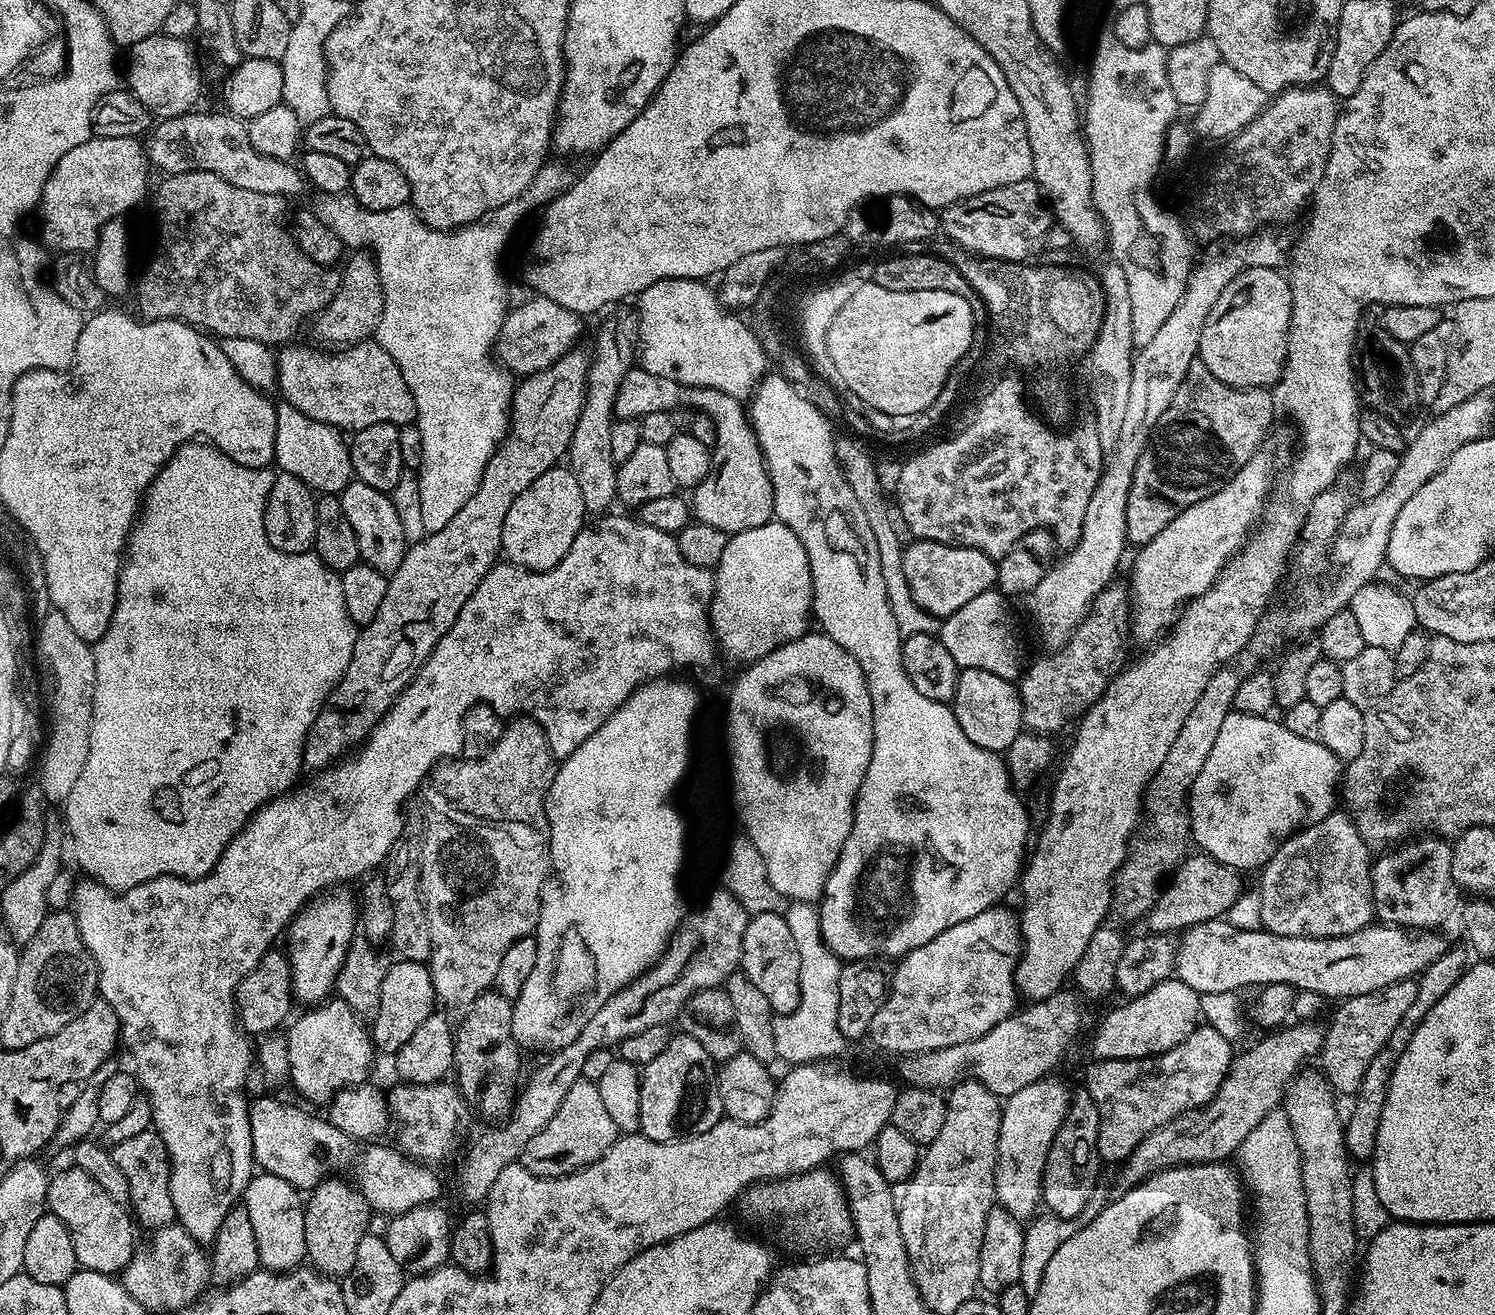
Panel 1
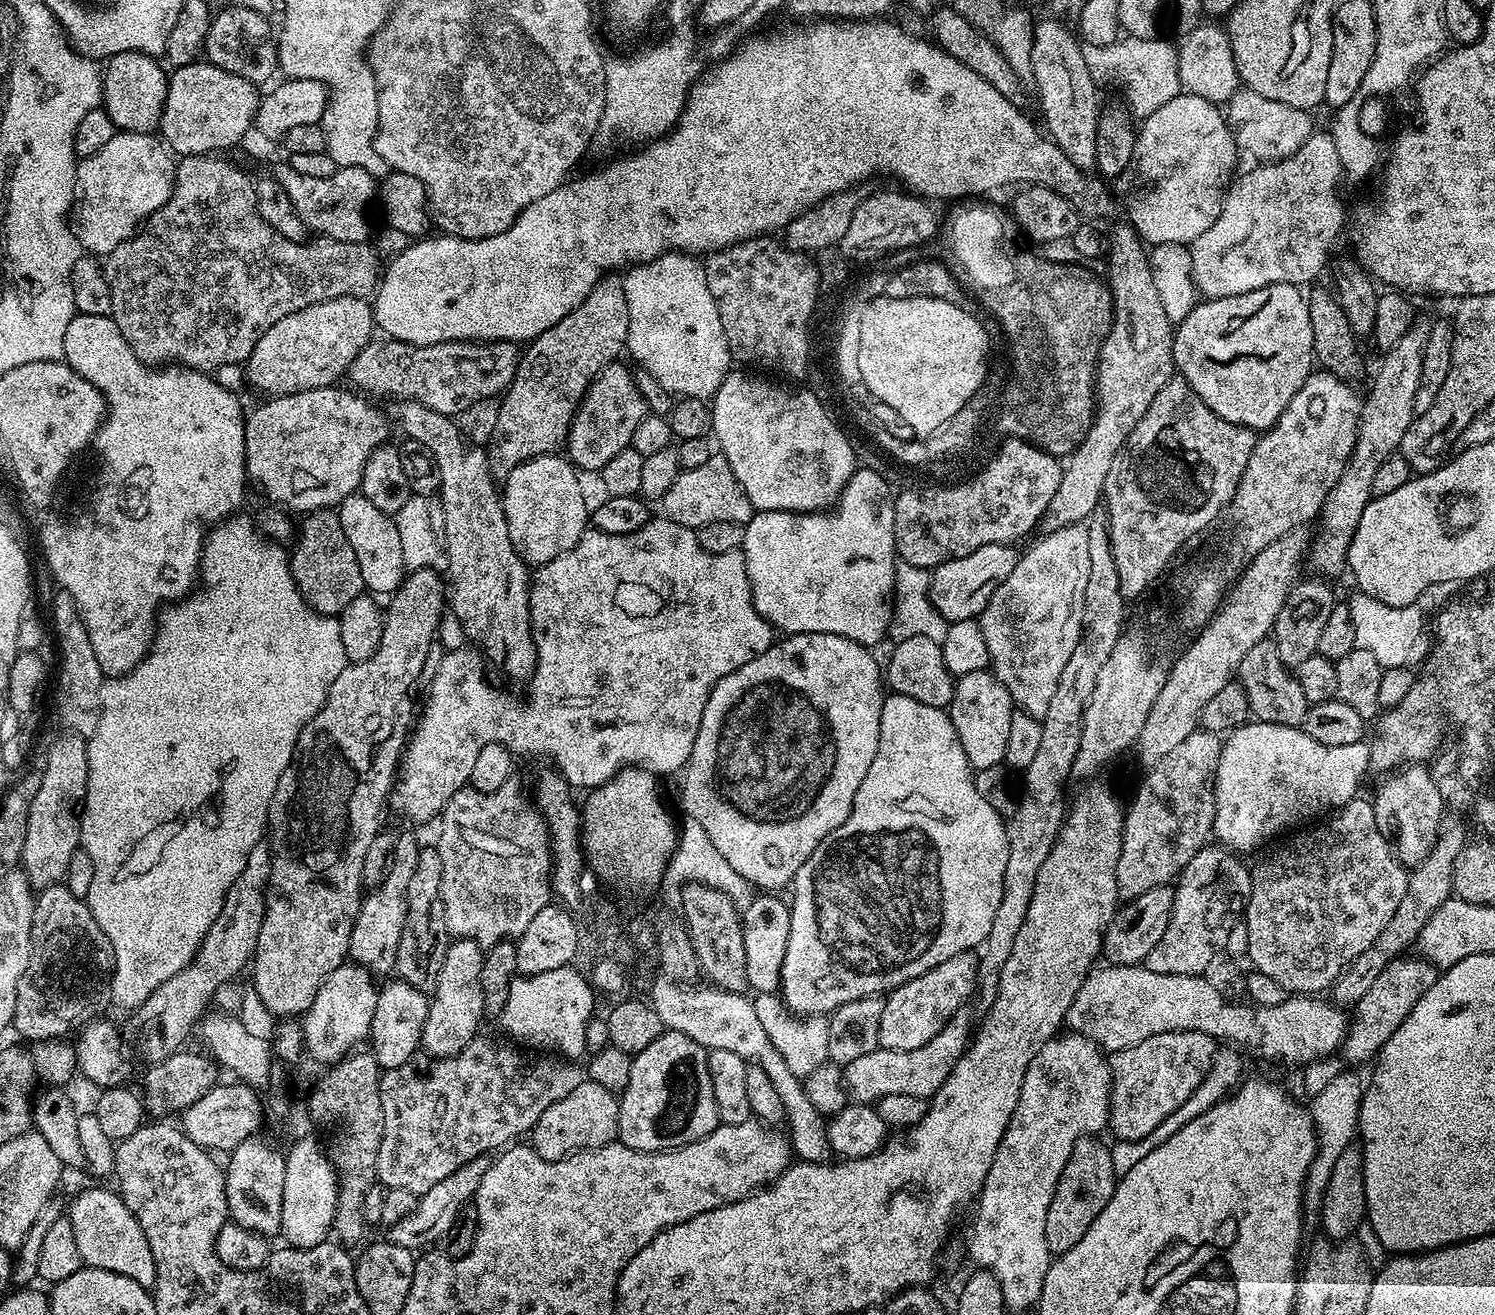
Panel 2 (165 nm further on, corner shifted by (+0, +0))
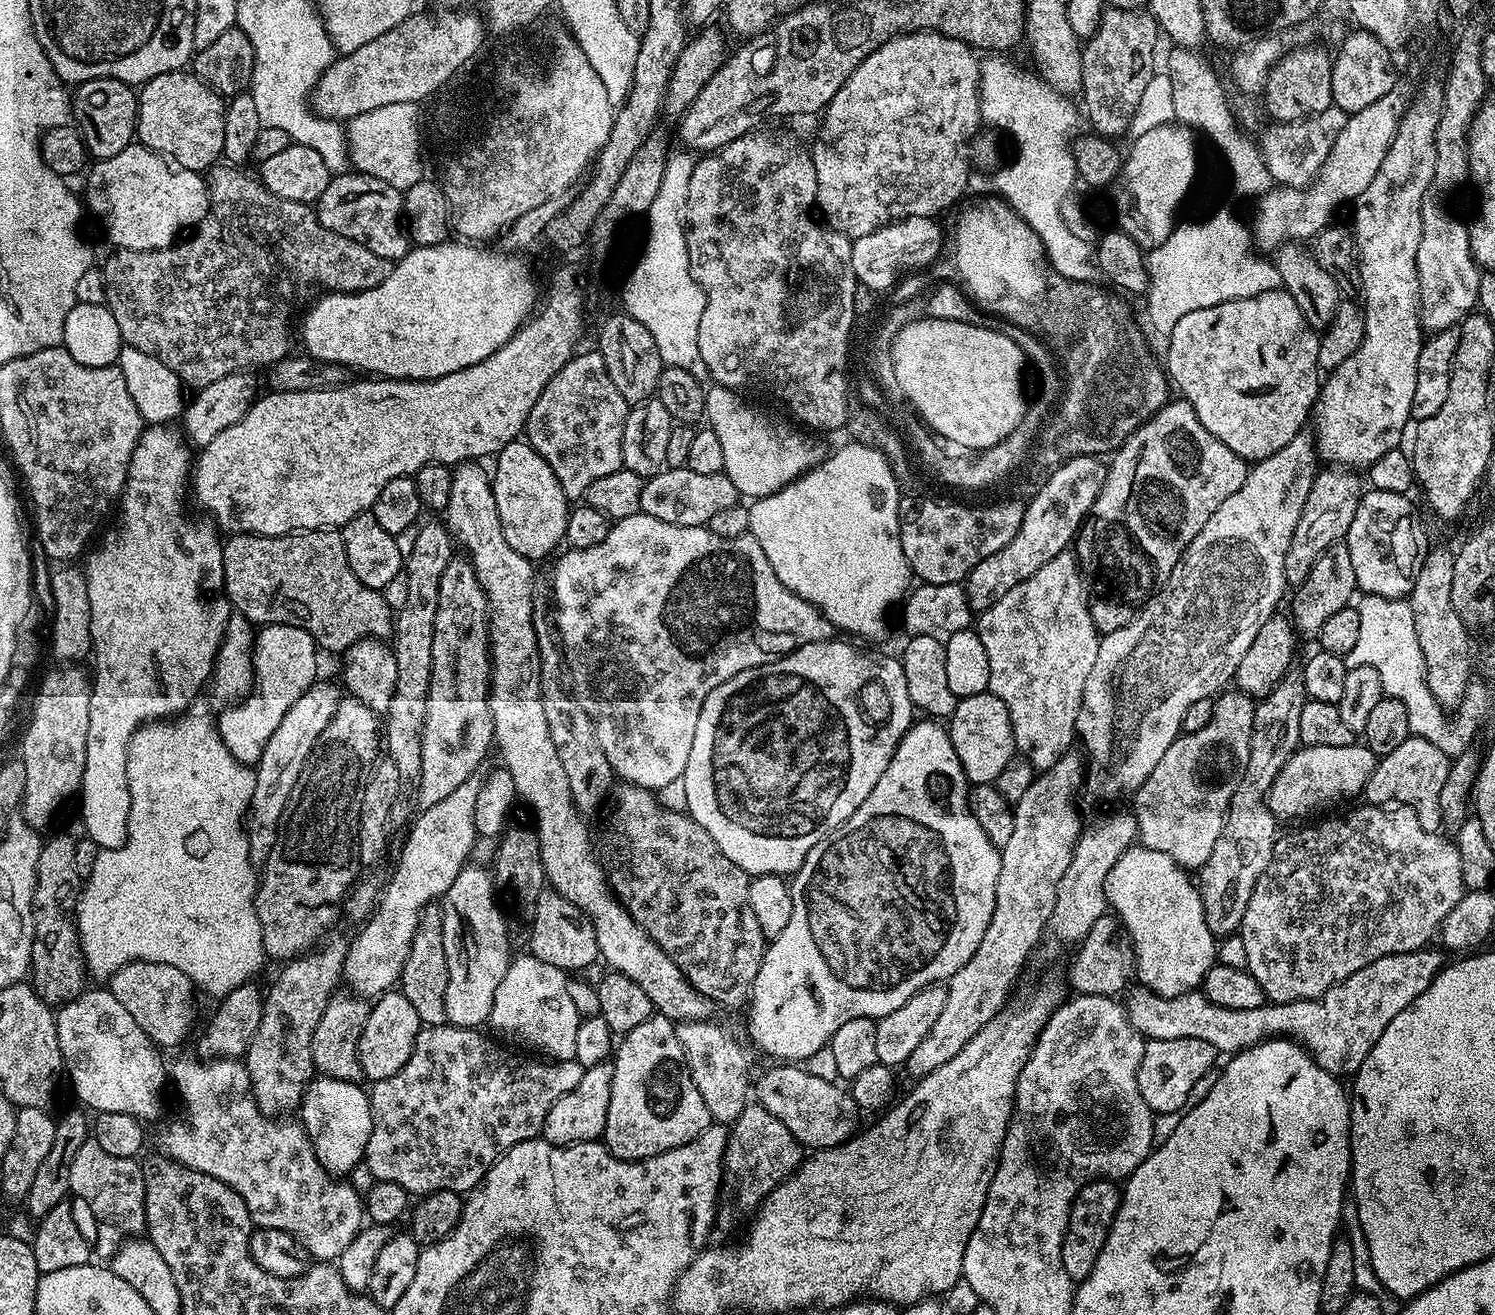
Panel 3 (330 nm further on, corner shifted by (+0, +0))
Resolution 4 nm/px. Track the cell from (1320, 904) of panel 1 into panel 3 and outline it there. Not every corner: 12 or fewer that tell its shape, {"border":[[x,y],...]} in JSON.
{"border":[[1403,806],[1281,835],[1238,934],[1271,1003],[1419,952],[1465,894]]}

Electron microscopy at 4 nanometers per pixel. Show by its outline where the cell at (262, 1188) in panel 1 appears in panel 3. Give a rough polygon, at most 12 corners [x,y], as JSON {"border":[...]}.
{"border":[[319,1075],[300,1122],[335,1176],[361,1165],[373,1130],[369,1095]]}

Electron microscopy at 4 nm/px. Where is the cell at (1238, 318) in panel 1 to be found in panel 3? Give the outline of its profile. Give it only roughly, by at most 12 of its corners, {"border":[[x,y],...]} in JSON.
{"border":[[1288,292],[1193,310],[1166,371],[1218,442],[1305,431],[1320,336]]}

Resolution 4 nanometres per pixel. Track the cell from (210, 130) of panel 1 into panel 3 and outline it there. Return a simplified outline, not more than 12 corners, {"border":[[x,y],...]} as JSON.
{"border":[[333,175],[316,217],[378,258],[410,249],[402,192]]}

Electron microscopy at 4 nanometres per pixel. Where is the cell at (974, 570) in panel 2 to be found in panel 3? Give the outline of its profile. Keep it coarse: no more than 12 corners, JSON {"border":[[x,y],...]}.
{"border":[[1079,456],[968,576],[973,613],[1069,551],[1108,477]]}

